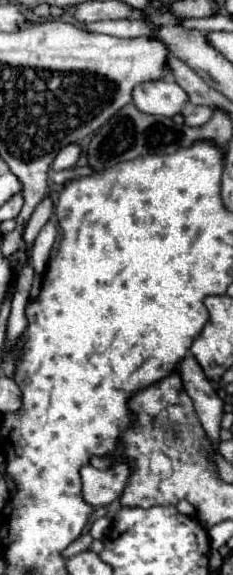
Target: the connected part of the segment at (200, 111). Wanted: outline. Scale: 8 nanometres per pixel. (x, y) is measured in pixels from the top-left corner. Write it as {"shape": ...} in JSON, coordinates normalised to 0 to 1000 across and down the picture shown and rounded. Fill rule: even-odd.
{"shape":[[[837,184],[837,191],[811,202],[794,202],[794,219],[871,219],[897,212],[906,202],[914,202],[914,188]]]}

